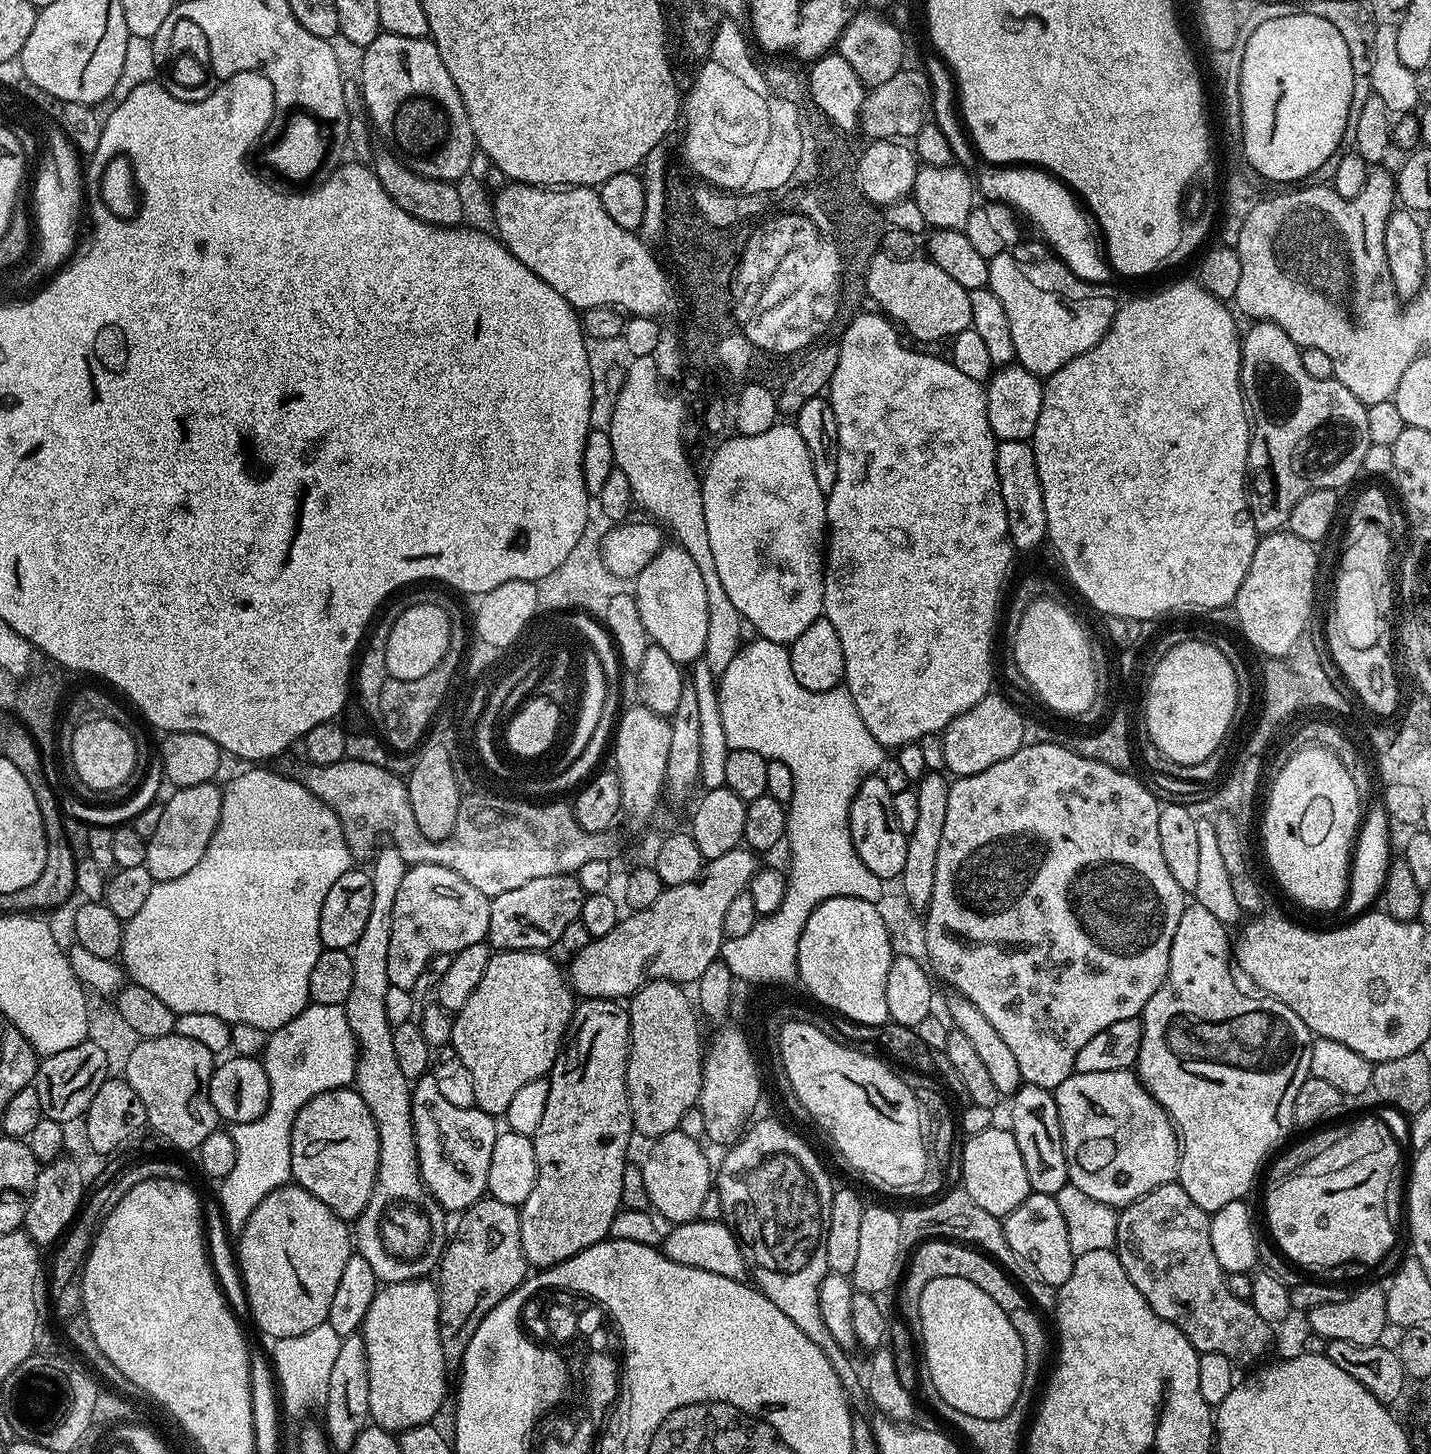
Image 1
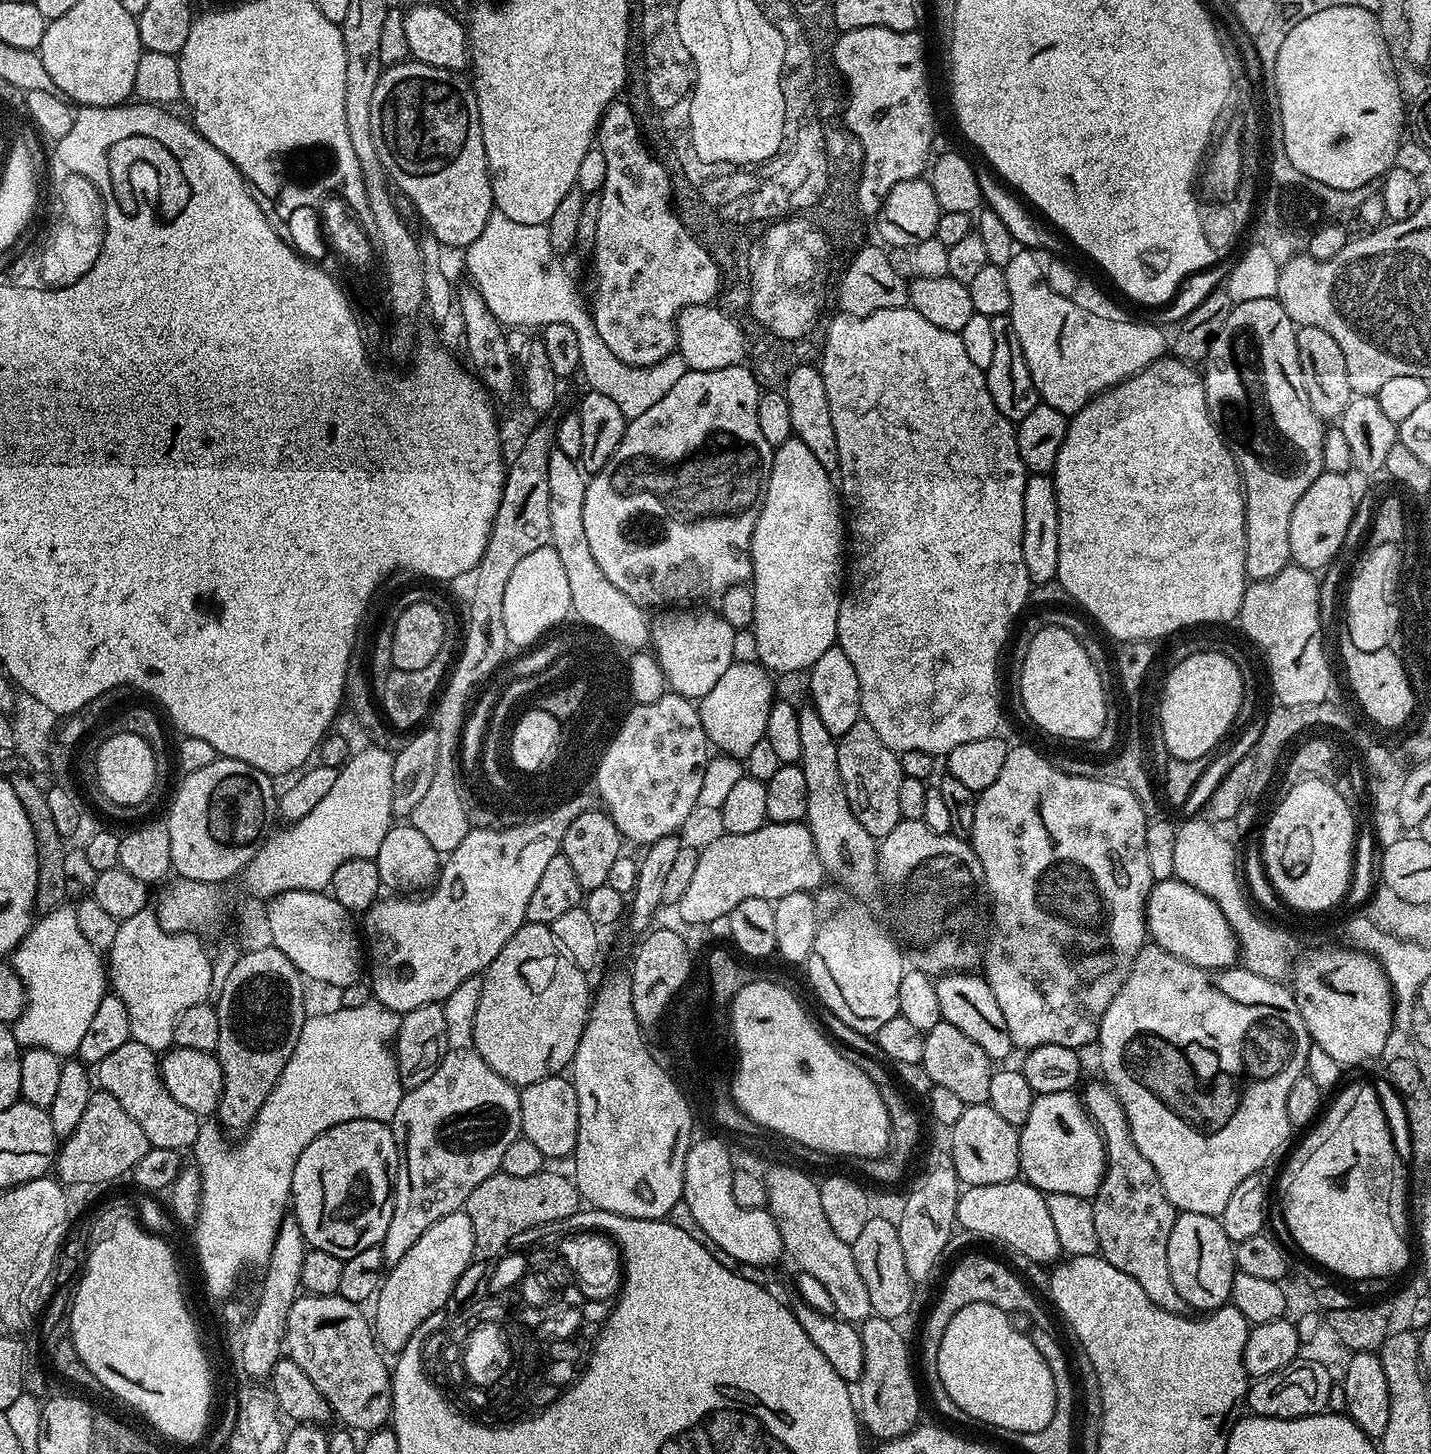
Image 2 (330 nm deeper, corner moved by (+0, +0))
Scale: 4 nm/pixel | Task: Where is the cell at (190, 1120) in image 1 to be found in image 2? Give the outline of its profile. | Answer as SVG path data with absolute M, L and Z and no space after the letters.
M134 1039L127 1040L118 1050L111 1051L95 1065L94 1080L103 1091L118 1098L122 1110L126 1110L126 1114L130 1114L130 1118L142 1126L151 1147L185 1150L195 1145L201 1117L170 1098L170 1090L166 1090L160 1077L157 1053L152 1052L150 1046L142 1046L142 1042Z

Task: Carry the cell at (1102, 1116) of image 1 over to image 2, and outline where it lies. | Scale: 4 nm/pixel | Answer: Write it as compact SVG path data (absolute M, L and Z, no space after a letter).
M1075 1091L1036 1096L1030 1106L1030 1118L1019 1125L1018 1131L1023 1179L1045 1194L1095 1197L1104 1177L1104 1138Z

